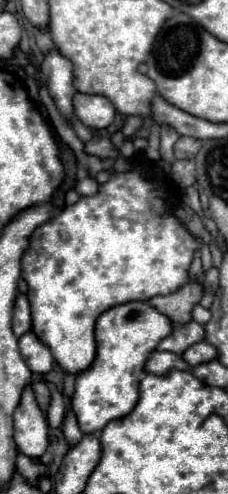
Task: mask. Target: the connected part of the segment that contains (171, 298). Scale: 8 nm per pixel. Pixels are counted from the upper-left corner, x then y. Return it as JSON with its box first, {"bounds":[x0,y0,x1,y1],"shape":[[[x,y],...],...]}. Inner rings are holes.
{"bounds":[148,282,202,324],"shape":[[[188,282],[174,294],[150,298],[148,304],[156,308],[160,314],[168,316],[174,324],[186,324],[192,320],[190,312],[200,302],[200,298],[202,298],[202,286],[198,282]]]}

